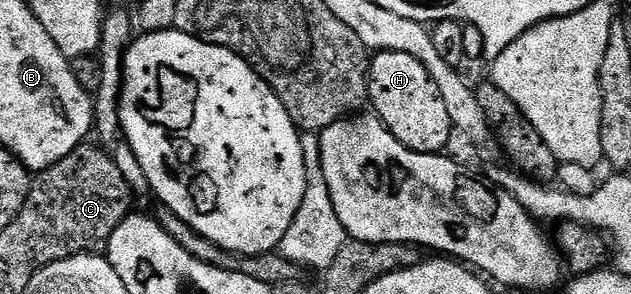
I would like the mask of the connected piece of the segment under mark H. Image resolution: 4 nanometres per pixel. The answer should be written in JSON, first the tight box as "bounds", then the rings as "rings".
{"bounds":[367,53,453,154],"rings":[[[374,53],[371,69],[367,72],[367,99],[374,115],[389,129],[393,138],[409,150],[439,154],[453,137],[449,109],[441,98],[441,90],[437,90],[437,82],[433,82],[429,70],[425,70],[413,54]]]}

